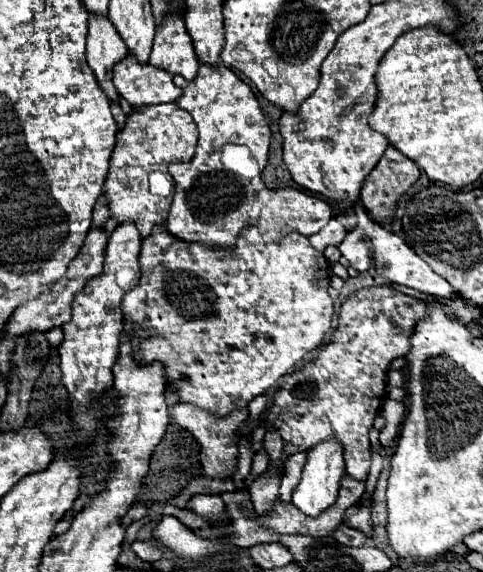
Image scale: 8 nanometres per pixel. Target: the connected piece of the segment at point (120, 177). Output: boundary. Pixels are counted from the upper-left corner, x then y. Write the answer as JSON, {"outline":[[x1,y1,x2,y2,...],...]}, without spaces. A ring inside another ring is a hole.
{"outline":[[176,103,146,105,134,109,126,117,126,125,122,129,122,145,114,149,108,177,104,181,104,197,108,199,110,217,118,223,132,221,142,237,150,235,152,225,164,225,172,197,152,195,148,191,148,175,156,171,162,163,188,161,190,155,194,155,196,139,198,131,192,117]]}

